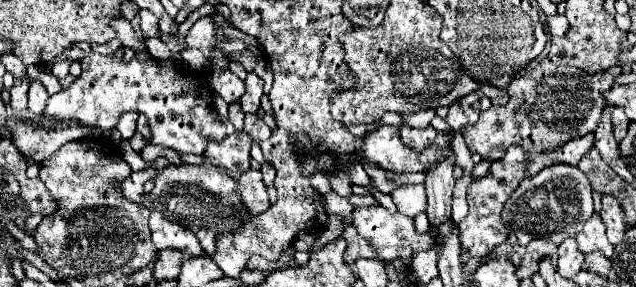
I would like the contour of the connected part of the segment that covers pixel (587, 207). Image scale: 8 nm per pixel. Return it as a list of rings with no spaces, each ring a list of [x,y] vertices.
[[[554,164],[540,170],[536,176],[526,178],[506,200],[508,228],[518,238],[520,246],[526,246],[536,236],[546,236],[560,244],[568,236],[576,236],[588,216],[592,216],[592,186],[584,172],[572,168],[570,164]]]

